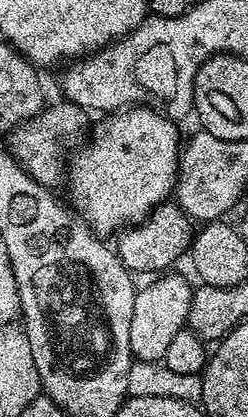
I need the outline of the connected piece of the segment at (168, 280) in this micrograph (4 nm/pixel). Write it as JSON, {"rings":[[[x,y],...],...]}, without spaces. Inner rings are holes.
{"rings":[[[161,274],[157,283],[149,287],[141,286],[134,297],[134,313],[130,317],[130,349],[133,356],[142,362],[161,362],[174,333],[185,330],[194,287],[182,276],[172,274]]]}

